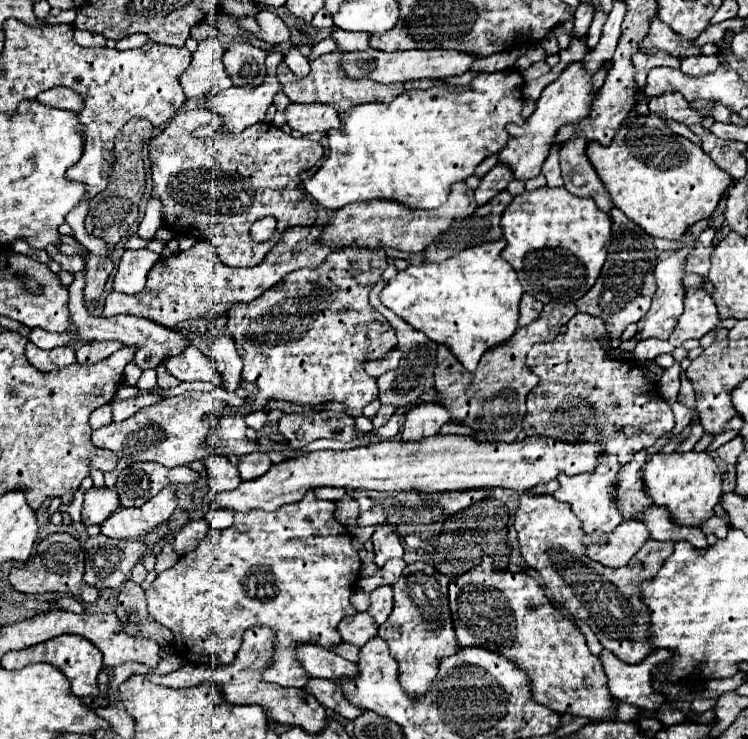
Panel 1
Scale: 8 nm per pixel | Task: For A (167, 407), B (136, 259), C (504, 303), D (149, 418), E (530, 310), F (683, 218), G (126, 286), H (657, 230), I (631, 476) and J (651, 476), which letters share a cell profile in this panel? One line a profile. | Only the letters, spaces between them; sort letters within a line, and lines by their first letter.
A D
B G
C
E
F H
I
J

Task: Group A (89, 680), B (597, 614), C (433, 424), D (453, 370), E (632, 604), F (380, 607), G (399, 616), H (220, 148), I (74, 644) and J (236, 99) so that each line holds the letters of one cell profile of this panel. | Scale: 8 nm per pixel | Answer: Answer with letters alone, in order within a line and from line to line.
A I
B E
C
D
F
G
H
J

